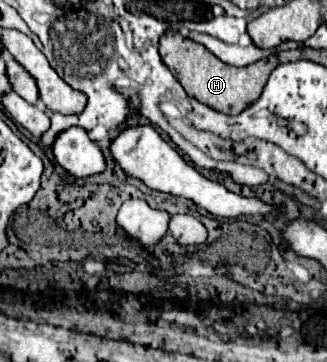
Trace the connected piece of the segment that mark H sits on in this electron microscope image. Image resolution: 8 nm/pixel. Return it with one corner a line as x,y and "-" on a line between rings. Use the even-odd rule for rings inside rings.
165,32
159,40
159,54
163,58
163,62
169,66
169,70
177,76
177,80
181,82
181,86
185,88
185,92
189,96
193,96
195,100
199,100
201,104
225,112
225,114
241,114
247,106
251,106
263,92
265,86
265,78
259,80
257,76
257,62
237,68
237,66
229,66
221,60
217,60
217,56
213,56
211,52
205,52
205,48
201,48
201,44
183,38
179,32

